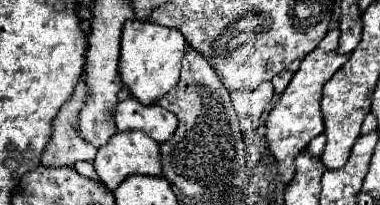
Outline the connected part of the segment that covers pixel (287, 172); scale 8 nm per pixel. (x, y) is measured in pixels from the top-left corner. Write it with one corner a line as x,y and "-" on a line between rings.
331,30
325,34
321,44
305,56
301,62
299,70
293,74
293,80
285,88
283,94
279,94
279,100
275,102
273,110
267,116
265,122
265,140
267,148
271,150
275,158
275,166
283,178
283,182
289,182
295,174
295,156
301,154
307,144
323,132
323,116
321,116
321,90
323,84
347,62
349,56
337,52
337,42
339,42
339,30

